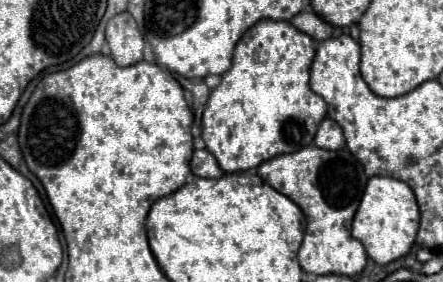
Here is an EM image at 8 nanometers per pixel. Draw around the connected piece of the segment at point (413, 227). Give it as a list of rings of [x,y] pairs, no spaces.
[[[371,177],[367,181],[361,205],[353,219],[353,237],[359,239],[367,251],[367,255],[379,263],[387,265],[399,257],[405,257],[419,229],[419,205],[411,187],[393,177]]]

